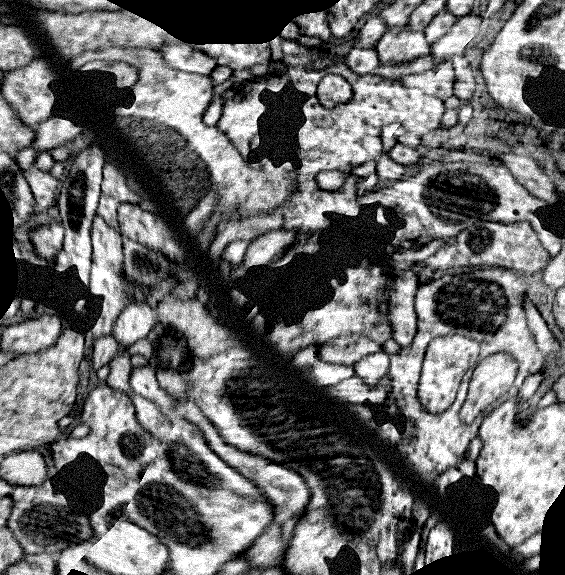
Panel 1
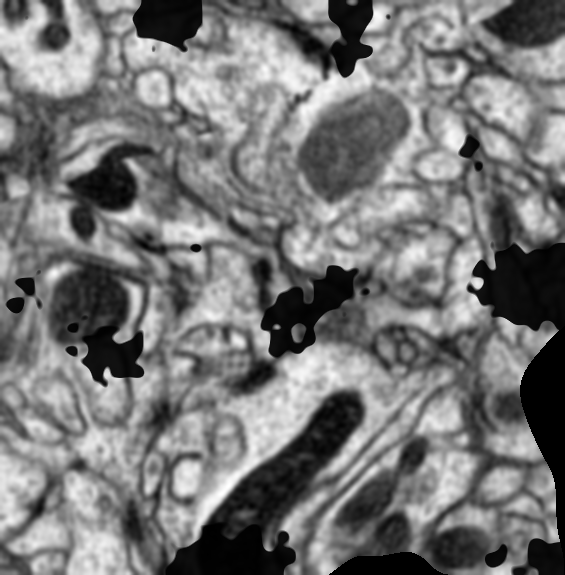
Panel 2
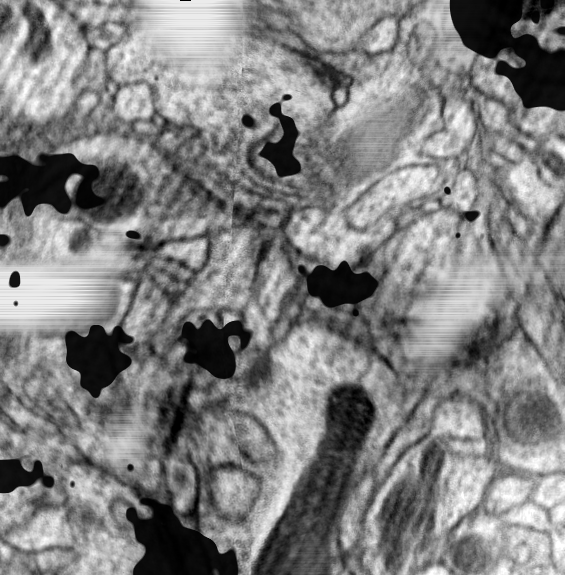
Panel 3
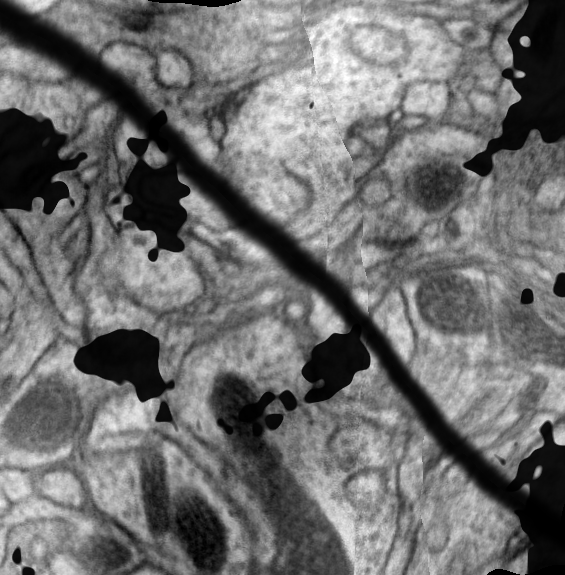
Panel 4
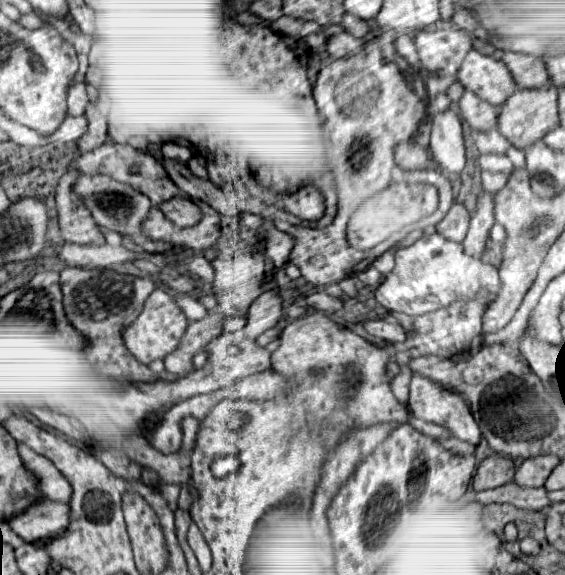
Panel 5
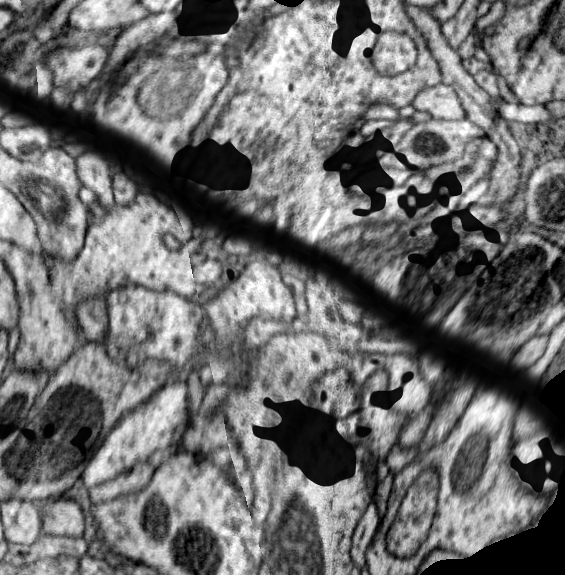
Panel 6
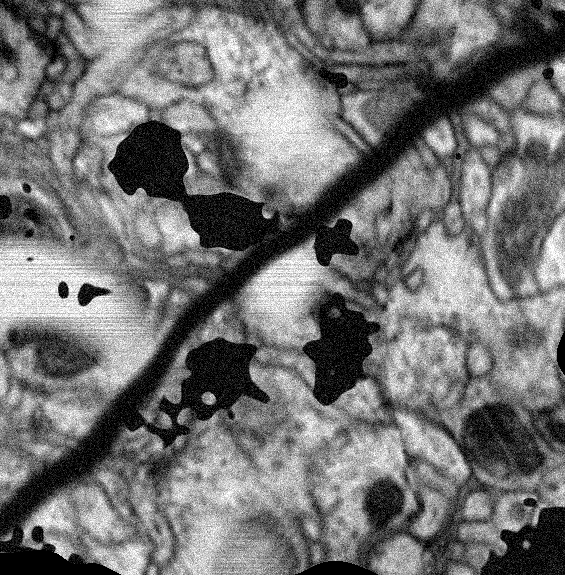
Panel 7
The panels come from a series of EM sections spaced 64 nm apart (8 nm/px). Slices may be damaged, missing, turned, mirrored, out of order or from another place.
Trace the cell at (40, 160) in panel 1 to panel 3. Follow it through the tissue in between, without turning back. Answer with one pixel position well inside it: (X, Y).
(513, 152)

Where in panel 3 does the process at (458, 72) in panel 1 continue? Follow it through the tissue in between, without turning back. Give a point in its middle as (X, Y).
(93, 78)

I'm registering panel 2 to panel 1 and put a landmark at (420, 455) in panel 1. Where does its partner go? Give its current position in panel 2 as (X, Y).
(121, 463)

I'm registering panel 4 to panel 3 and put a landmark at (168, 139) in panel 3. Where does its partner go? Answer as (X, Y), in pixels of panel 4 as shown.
(384, 135)

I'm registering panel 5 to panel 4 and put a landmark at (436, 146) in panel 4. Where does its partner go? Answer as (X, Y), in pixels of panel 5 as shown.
(119, 168)

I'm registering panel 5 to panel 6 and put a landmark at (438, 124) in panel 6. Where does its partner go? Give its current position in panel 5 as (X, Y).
(126, 148)

